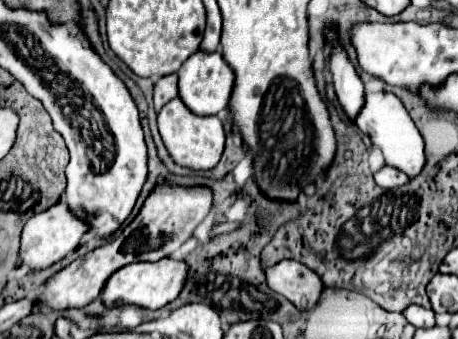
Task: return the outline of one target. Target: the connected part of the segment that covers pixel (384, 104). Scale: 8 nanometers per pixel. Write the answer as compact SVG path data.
M369 92L365 98L365 106L361 114L357 116L357 126L363 134L371 138L371 142L383 152L387 166L395 166L397 170L403 170L409 178L415 178L421 174L425 166L425 152L423 152L423 138L403 108L401 100L391 92Z

